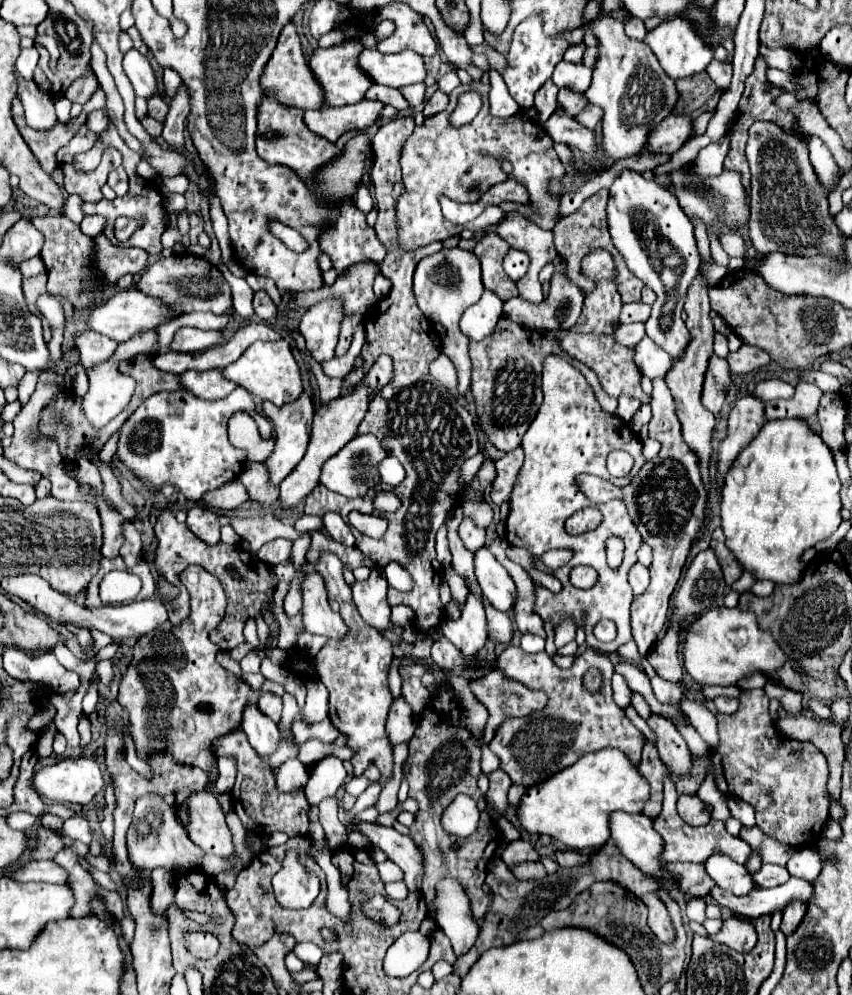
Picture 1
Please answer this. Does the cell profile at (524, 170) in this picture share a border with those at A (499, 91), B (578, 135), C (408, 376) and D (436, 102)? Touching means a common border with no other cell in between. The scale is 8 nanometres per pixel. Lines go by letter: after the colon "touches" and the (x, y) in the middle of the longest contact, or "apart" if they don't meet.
A: touches (488, 108)
B: touches (547, 134)
C: touches (397, 202)
D: touches (440, 111)

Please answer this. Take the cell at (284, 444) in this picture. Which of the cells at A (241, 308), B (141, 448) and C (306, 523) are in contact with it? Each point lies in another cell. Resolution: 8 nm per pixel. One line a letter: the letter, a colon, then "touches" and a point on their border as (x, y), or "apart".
A: apart
B: touches (268, 420)
C: apart

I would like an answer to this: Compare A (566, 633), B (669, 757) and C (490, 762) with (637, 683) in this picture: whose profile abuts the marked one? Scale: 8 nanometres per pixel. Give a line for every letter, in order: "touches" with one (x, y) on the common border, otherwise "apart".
A: apart
B: touches (661, 714)
C: apart

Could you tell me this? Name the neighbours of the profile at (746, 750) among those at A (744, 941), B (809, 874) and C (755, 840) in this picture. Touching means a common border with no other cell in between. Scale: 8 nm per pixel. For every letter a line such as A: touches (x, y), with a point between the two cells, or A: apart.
A: apart
B: touches (804, 847)
C: touches (763, 832)

